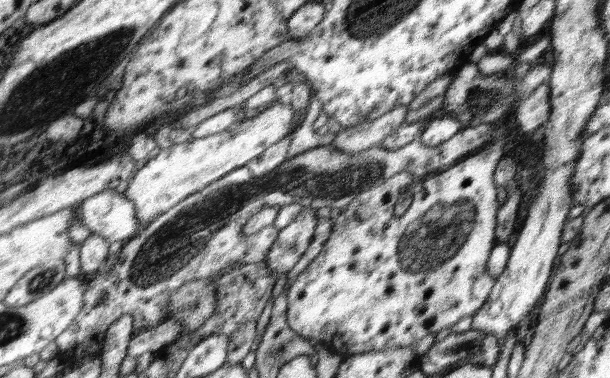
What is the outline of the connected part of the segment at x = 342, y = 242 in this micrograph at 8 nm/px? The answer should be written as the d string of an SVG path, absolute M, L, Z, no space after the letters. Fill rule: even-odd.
M508 125L506 128L497 129L491 146L485 148L483 152L469 157L443 172L439 172L437 175L431 175L431 179L427 179L427 176L417 179L409 175L407 171L401 171L401 173L397 173L397 175L393 175L388 180L383 181L381 185L374 185L372 189L359 192L357 197L352 199L352 203L347 205L347 208L337 213L337 216L332 217L331 234L327 241L325 241L323 249L305 267L305 271L295 279L295 282L288 289L286 297L288 301L286 311L288 326L295 333L308 340L317 339L320 341L323 340L325 343L333 343L333 352L342 355L345 359L370 351L381 351L399 346L413 346L420 339L423 339L425 335L429 335L429 333L437 334L443 327L455 325L462 317L471 316L476 311L479 311L483 307L483 304L486 303L488 295L494 288L495 278L491 277L488 270L490 253L494 249L493 245L495 245L495 215L498 215L497 195L495 195L497 191L495 191L495 183L493 183L493 174L495 174L495 168L497 168L499 160L504 155L504 147L509 141L508 135ZM407 195L411 197L409 209L400 217L395 216L393 212L395 204L399 201L399 197L407 197Z

